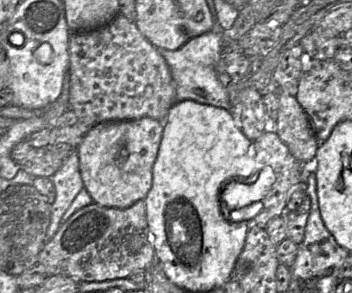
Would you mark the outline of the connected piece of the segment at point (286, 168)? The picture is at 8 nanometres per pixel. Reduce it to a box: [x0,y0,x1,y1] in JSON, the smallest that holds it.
[243,132,302,229]

